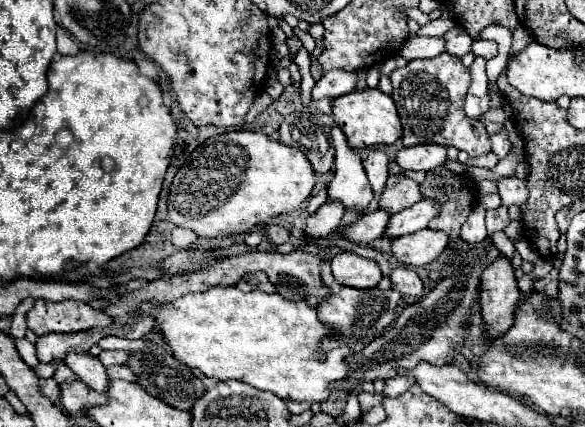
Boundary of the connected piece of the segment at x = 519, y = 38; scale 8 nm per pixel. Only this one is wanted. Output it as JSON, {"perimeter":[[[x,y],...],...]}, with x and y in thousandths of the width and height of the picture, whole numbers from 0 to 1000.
{"perimeter":[[[887,61],[880,75],[877,75],[877,103],[874,103],[874,122],[870,122],[870,141],[880,131],[880,126],[887,126],[891,117],[897,117],[908,98],[911,98],[915,89],[911,89],[911,80],[908,80],[908,70],[901,70],[897,61]]]}

